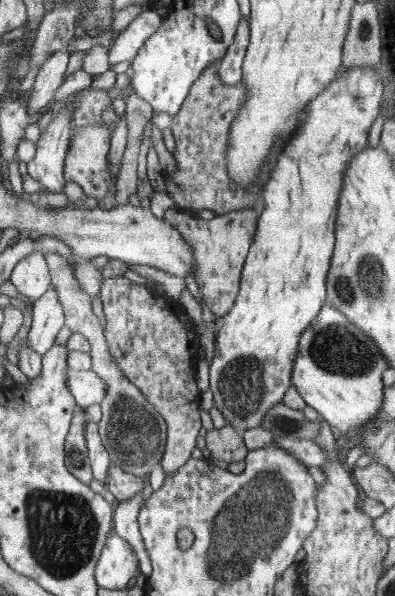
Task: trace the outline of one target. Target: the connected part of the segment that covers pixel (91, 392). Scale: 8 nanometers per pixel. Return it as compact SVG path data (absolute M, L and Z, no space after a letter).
M69 368L66 376L67 389L80 406L84 408L94 404L101 406L107 395L107 385L96 371L92 369L74 371Z

